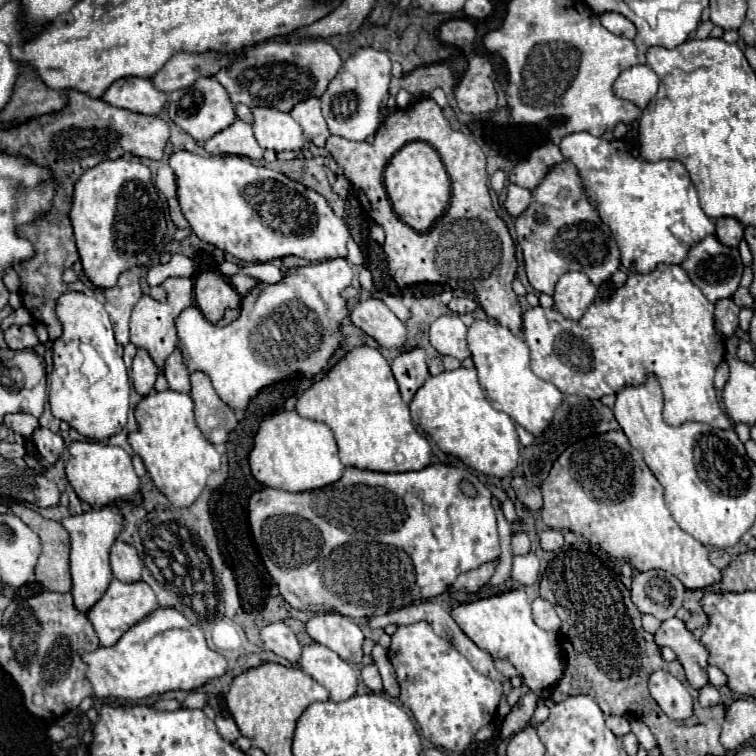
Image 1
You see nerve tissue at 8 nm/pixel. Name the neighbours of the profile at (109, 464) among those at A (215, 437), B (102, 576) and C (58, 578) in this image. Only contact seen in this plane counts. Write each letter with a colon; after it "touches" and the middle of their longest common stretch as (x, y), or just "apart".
A: apart
B: touches (104, 505)
C: apart

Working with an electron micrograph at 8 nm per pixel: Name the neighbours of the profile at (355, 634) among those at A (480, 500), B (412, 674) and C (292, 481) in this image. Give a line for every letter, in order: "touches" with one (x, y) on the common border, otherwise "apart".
A: touches (338, 612)
B: apart
C: apart

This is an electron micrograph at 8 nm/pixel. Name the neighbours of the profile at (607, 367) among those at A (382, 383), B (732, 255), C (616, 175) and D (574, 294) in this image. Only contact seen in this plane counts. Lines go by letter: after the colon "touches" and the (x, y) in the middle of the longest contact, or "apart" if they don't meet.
A: apart
B: touches (696, 285)
C: touches (653, 268)
D: touches (573, 319)

